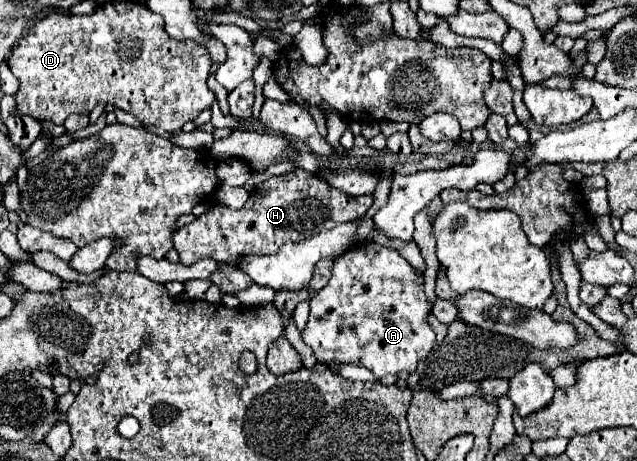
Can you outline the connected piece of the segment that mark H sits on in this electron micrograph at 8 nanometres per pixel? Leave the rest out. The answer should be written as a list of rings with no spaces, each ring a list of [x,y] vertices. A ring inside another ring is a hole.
[[[297,169],[259,183],[259,193],[253,193],[241,209],[229,209],[225,205],[209,207],[203,215],[195,217],[195,221],[173,231],[173,249],[185,265],[203,257],[237,263],[245,255],[273,255],[287,241],[305,241],[343,221],[363,217],[371,203],[371,195],[347,199],[313,173]]]

